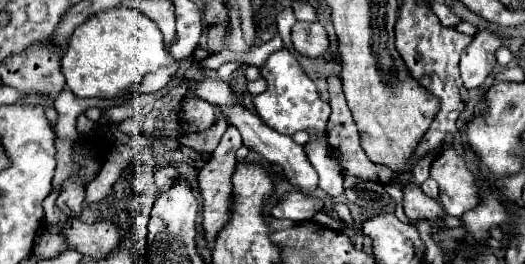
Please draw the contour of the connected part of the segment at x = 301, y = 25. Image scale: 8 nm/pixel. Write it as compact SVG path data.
M296 22L292 26L292 44L296 52L308 58L316 58L326 52L328 36L322 24L318 22Z

